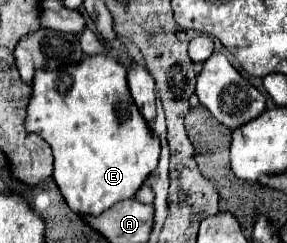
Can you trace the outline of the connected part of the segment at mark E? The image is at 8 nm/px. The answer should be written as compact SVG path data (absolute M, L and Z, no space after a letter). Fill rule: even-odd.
M100 55L96 59L84 59L82 63L76 63L76 65L70 65L70 67L64 67L62 73L52 73L52 71L36 71L36 77L34 77L34 87L32 87L32 99L28 103L28 115L26 115L26 129L32 131L32 133L38 133L42 139L46 139L46 143L52 147L52 153L54 153L54 181L56 185L60 187L62 195L64 195L64 201L68 203L68 207L78 213L78 215L102 215L108 207L112 207L114 203L118 201L124 201L124 199L130 199L136 195L136 191L144 185L144 181L148 179L148 175L158 167L158 155L160 155L160 143L158 143L158 137L154 135L154 131L148 127L146 119L142 117L142 113L138 111L136 103L132 101L130 97L130 91L128 91L128 83L126 83L126 67L116 63L114 59L110 59L108 55Z

